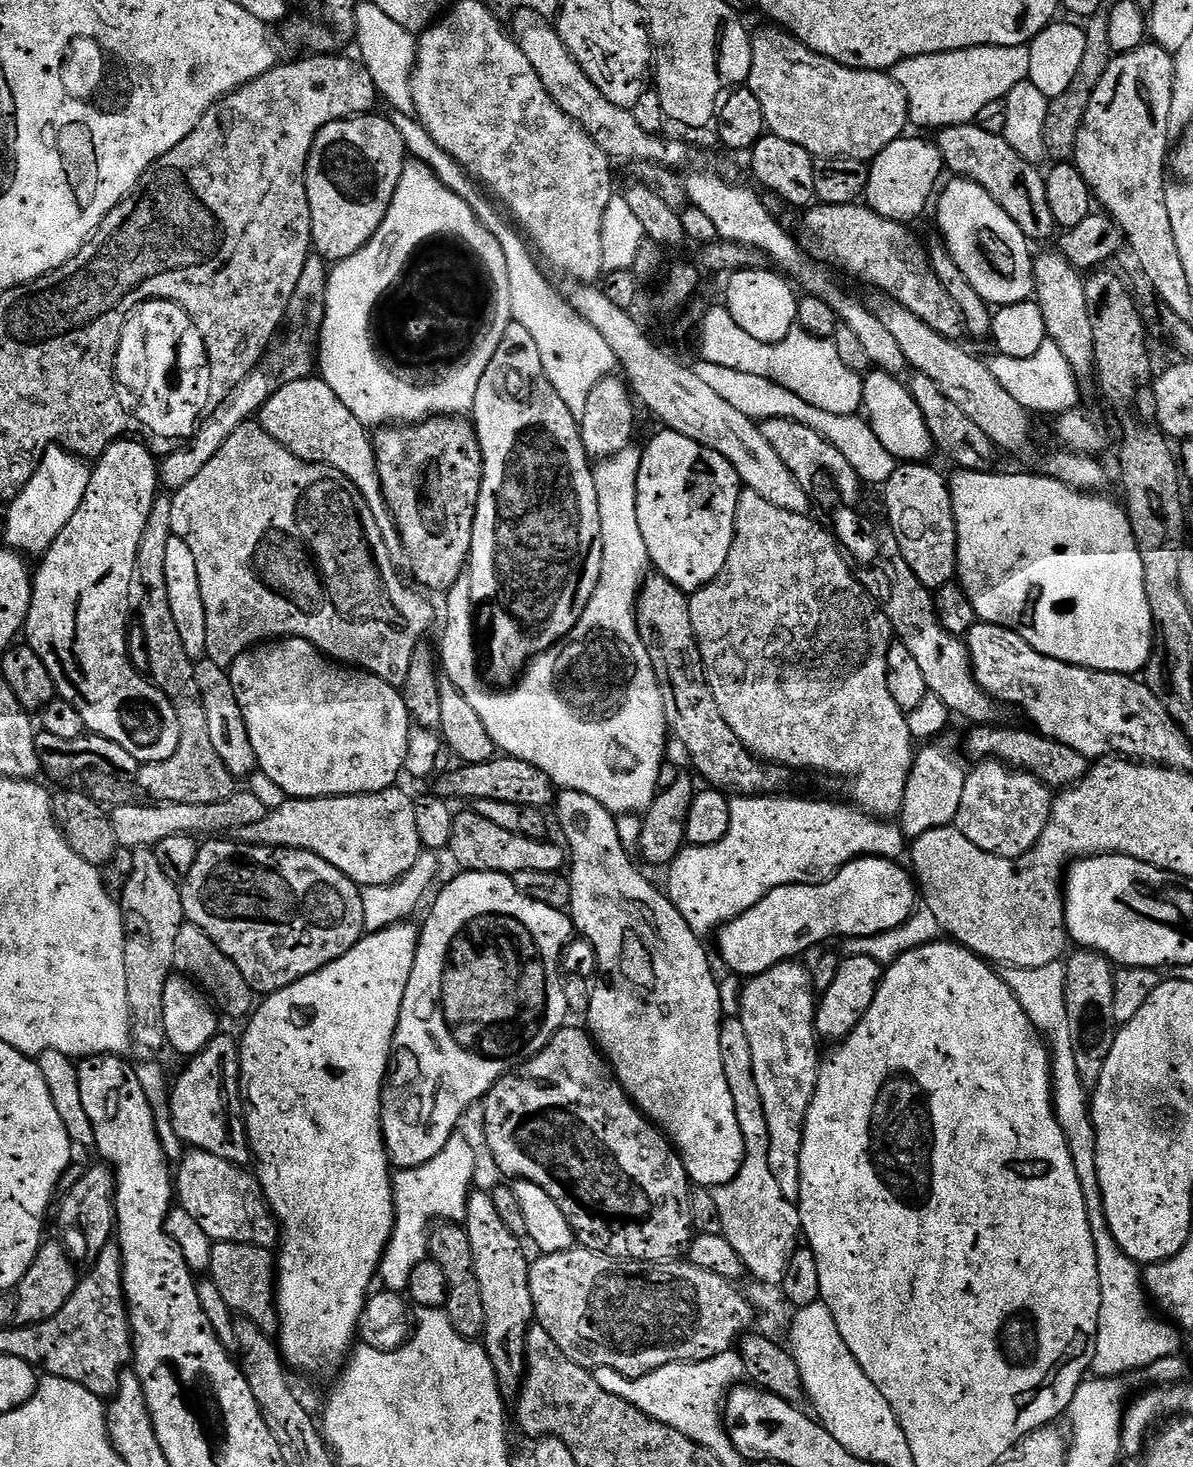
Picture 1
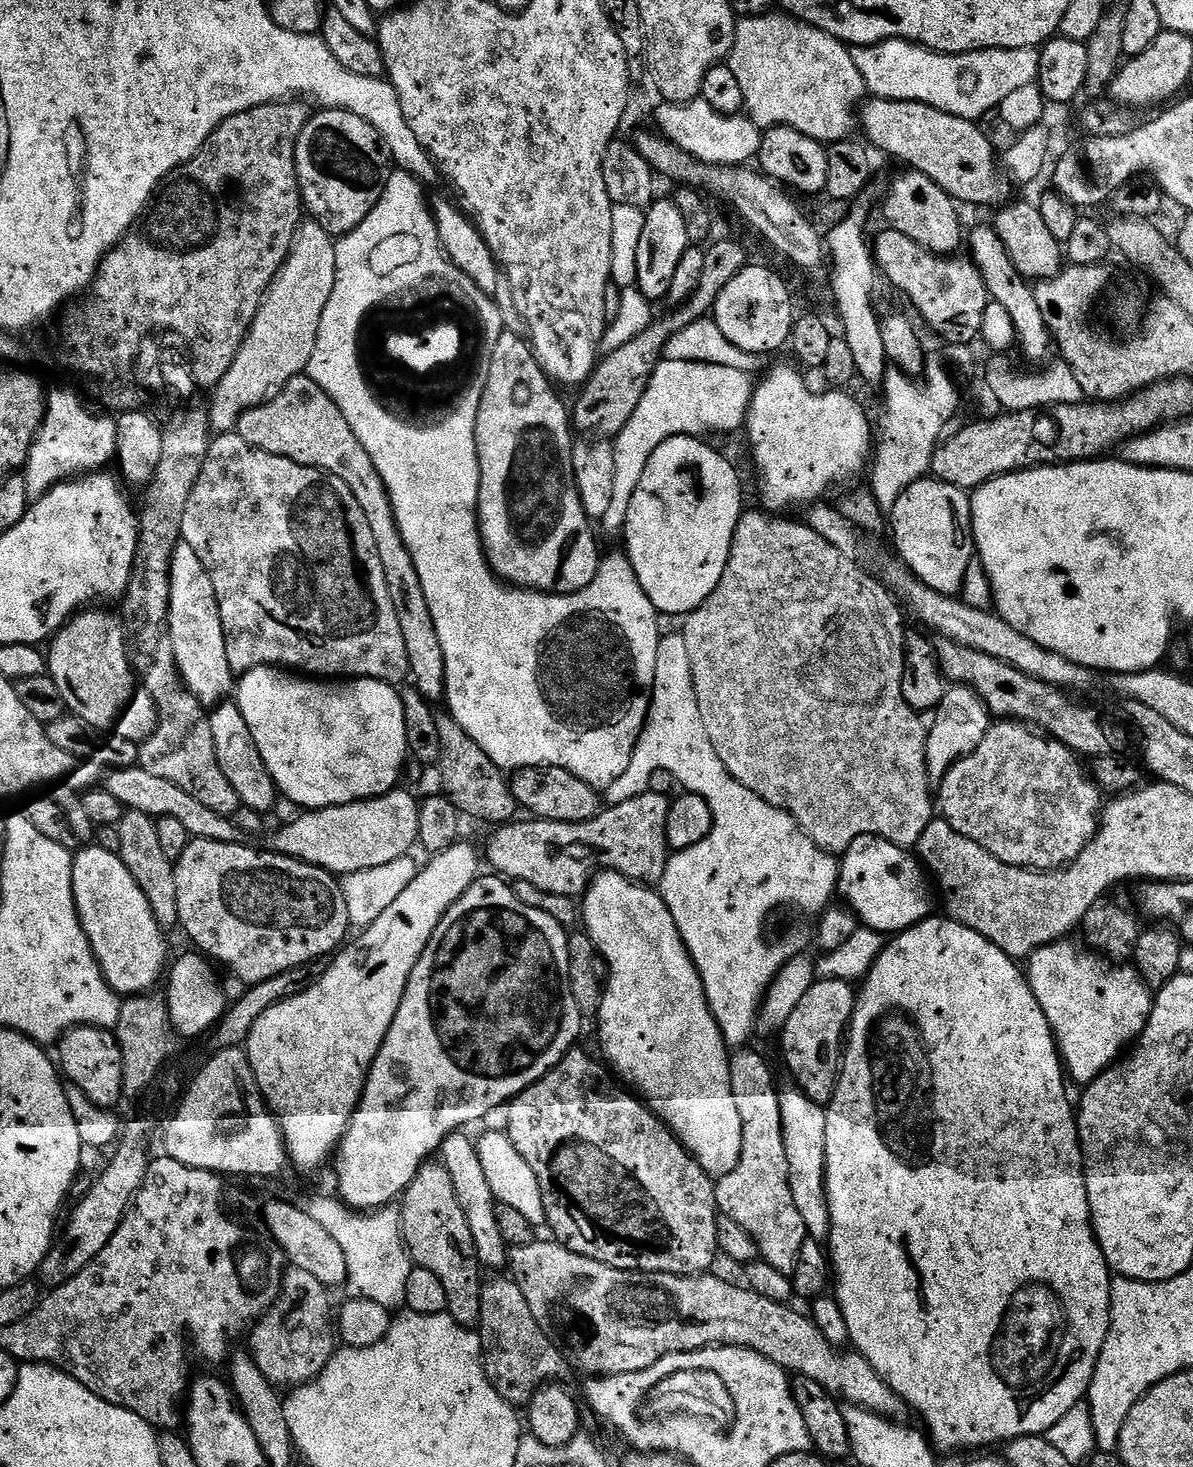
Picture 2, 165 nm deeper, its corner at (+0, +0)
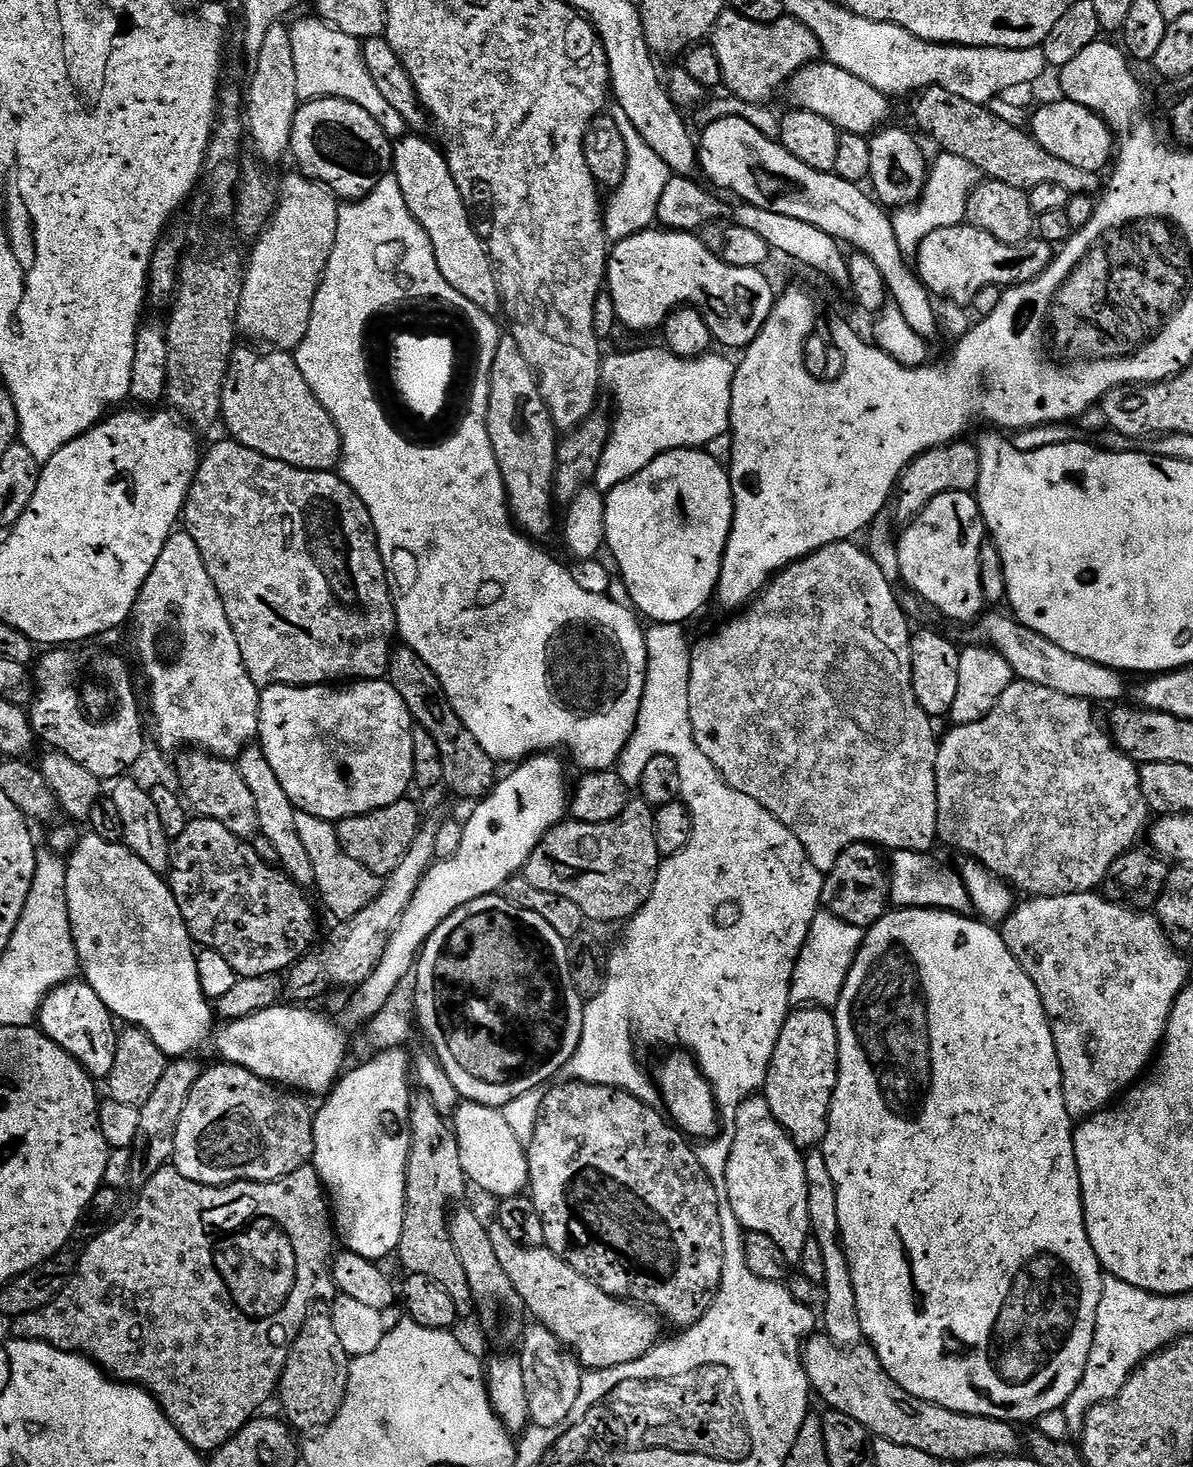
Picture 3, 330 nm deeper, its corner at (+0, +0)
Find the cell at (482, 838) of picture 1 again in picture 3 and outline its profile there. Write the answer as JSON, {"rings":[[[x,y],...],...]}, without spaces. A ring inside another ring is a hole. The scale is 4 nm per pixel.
{"rings":[[[636,798],[617,817],[605,824],[583,824],[561,822],[544,836],[544,841],[534,850],[527,864],[522,869],[524,879],[534,886],[534,890],[547,890],[550,894],[562,894],[570,898],[574,906],[582,910],[585,921],[621,920],[627,922],[650,898],[662,857],[658,842],[654,842],[654,812],[643,800]]]}

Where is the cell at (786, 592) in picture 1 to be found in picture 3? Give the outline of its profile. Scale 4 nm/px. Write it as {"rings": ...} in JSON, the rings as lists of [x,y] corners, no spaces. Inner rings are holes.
{"rings":[[[845,542],[842,544],[831,544],[822,550],[816,552],[813,556],[808,556],[798,564],[792,564],[783,572],[771,577],[770,583],[751,605],[745,607],[739,613],[737,620],[732,620],[725,626],[721,632],[716,632],[708,640],[705,648],[696,648],[692,653],[692,669],[690,670],[690,690],[688,697],[690,698],[690,726],[692,733],[698,744],[698,750],[702,750],[702,754],[706,754],[706,758],[720,772],[720,776],[731,788],[738,790],[742,794],[746,794],[750,798],[754,798],[754,802],[758,802],[770,814],[774,814],[774,818],[778,818],[778,822],[782,822],[782,826],[789,828],[791,832],[798,838],[798,842],[802,842],[802,846],[806,850],[806,854],[810,858],[810,862],[822,873],[828,873],[834,866],[834,862],[838,862],[838,858],[848,849],[851,844],[871,844],[879,846],[881,849],[895,850],[898,852],[922,852],[931,853],[932,843],[937,843],[936,823],[938,822],[938,802],[936,801],[936,750],[938,747],[938,732],[932,729],[934,724],[933,717],[927,716],[925,712],[918,706],[918,702],[914,698],[914,690],[912,689],[912,638],[913,633],[908,632],[908,620],[904,617],[904,612],[900,609],[900,604],[896,601],[896,596],[892,593],[893,585],[882,574],[882,570],[873,562],[871,556],[863,547],[855,548],[855,543]]]}

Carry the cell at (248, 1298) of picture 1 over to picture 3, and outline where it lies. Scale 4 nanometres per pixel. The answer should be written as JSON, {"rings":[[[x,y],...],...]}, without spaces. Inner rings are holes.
{"rings":[[[309,1315],[308,1321],[292,1344],[292,1351],[288,1354],[278,1385],[278,1400],[284,1403],[284,1408],[288,1411],[287,1423],[296,1430],[326,1426],[342,1406],[348,1389],[350,1358],[342,1350],[338,1334],[334,1334],[331,1315],[316,1315]]]}

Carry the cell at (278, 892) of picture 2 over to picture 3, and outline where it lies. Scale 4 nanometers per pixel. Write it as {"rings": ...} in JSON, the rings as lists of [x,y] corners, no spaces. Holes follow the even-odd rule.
{"rings":[[[203,818],[189,819],[186,830],[182,830],[180,837],[171,841],[170,847],[172,850],[172,863],[166,879],[172,885],[172,893],[178,902],[178,910],[182,910],[182,918],[186,922],[188,933],[192,935],[193,941],[201,949],[217,951],[218,954],[222,954],[222,957],[226,958],[226,962],[236,971],[237,977],[262,978],[263,976],[274,976],[283,973],[313,947],[312,939],[316,936],[316,912],[312,909],[307,894],[300,889],[303,887],[293,880],[287,872],[279,867],[269,866],[265,860],[258,858],[258,854],[253,850],[251,843],[230,834],[230,830],[226,830],[226,826],[222,826],[222,822],[214,822]]]}

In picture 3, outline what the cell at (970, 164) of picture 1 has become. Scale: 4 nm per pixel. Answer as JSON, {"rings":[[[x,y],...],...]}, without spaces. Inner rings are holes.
{"rings":[[[830,62],[808,64],[795,73],[786,85],[788,100],[793,109],[810,110],[814,114],[822,114],[826,122],[830,122],[840,132],[849,132],[859,136],[871,137],[889,123],[892,116],[893,101],[883,96],[874,86],[862,82],[862,78],[854,78],[847,70],[838,70]]]}

